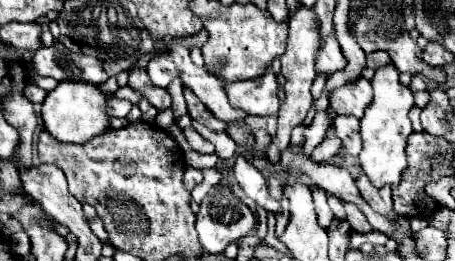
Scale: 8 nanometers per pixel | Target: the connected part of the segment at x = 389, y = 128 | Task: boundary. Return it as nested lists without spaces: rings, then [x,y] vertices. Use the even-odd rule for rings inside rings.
[[[385,65],[377,69],[371,85],[373,85],[373,101],[369,103],[361,119],[363,149],[359,153],[359,165],[369,177],[369,181],[377,189],[381,189],[385,185],[389,187],[399,185],[401,175],[407,169],[405,147],[407,147],[407,137],[413,133],[407,113],[415,103],[413,103],[413,93],[399,83],[399,71],[393,65]]]

